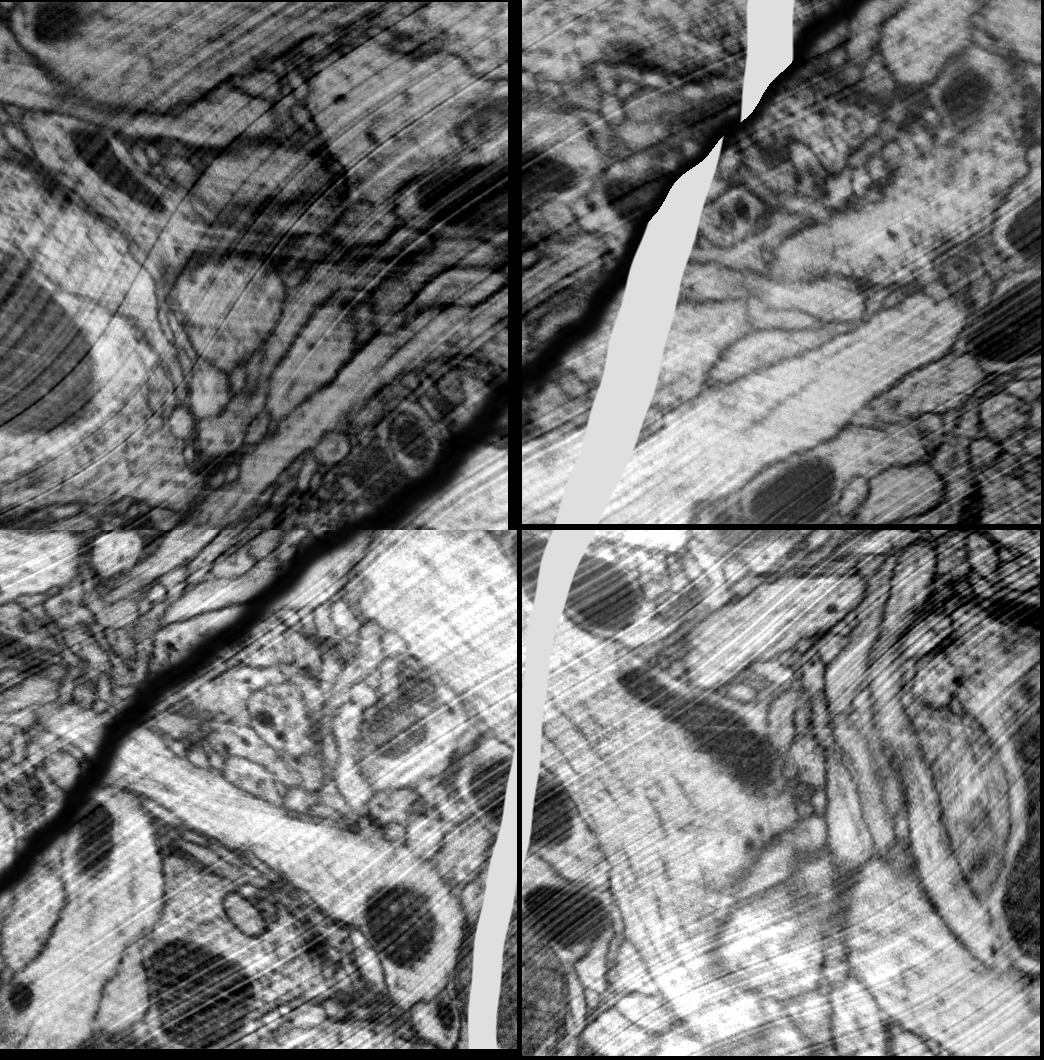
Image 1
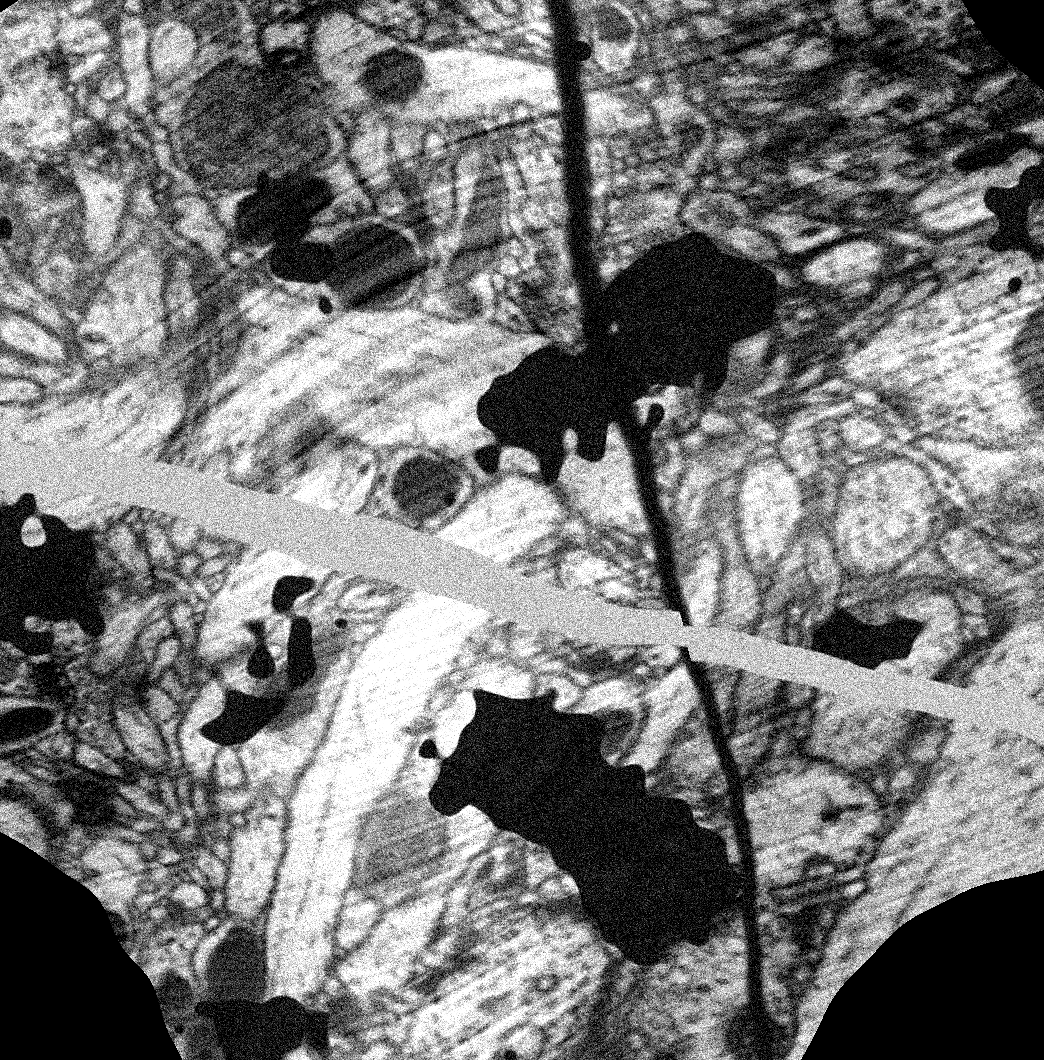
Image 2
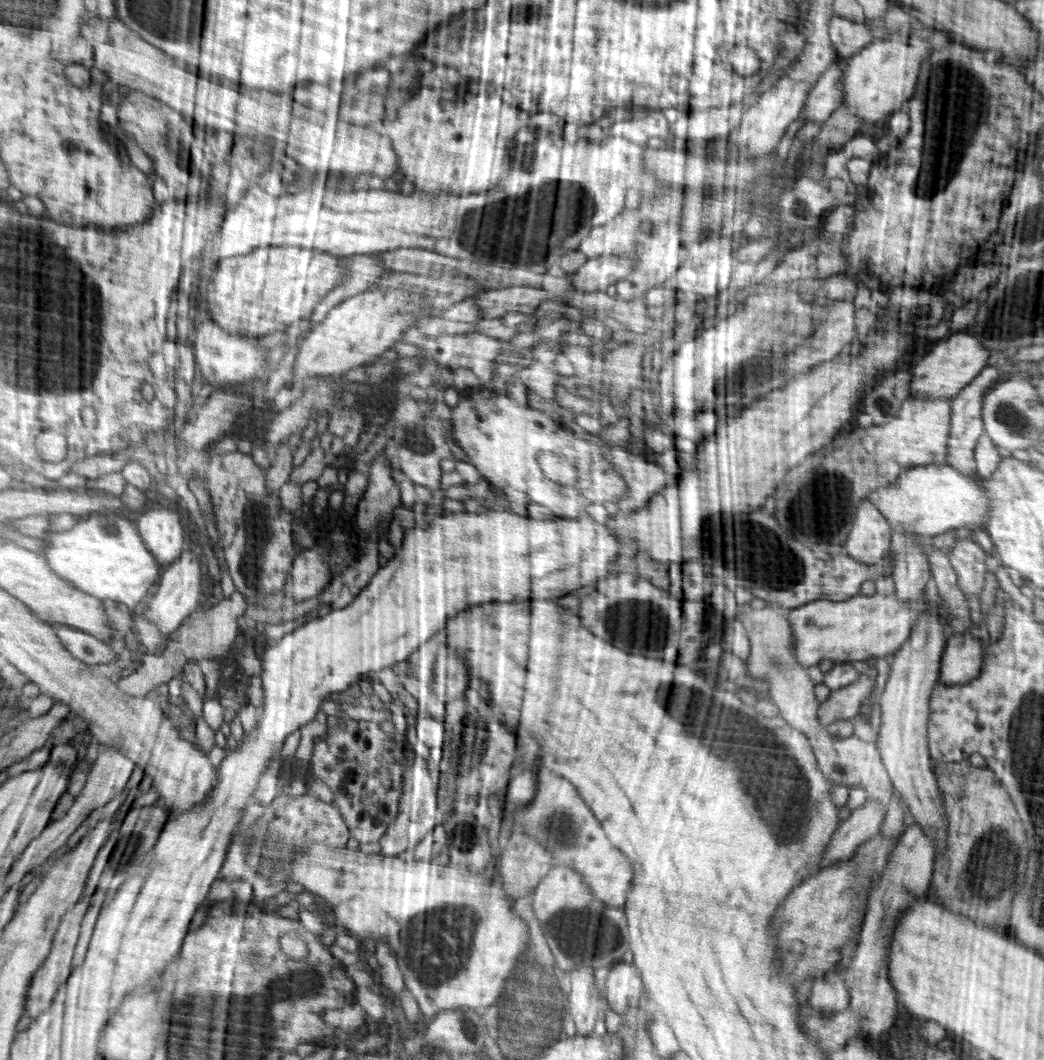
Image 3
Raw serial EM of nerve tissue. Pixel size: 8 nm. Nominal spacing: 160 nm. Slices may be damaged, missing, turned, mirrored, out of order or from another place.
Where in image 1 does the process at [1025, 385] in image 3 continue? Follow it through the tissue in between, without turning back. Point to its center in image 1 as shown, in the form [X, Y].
[1002, 413]

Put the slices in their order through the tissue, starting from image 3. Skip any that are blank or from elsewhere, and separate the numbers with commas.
3, 1, 2

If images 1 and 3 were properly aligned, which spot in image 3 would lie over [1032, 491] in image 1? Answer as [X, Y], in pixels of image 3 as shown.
[1038, 504]

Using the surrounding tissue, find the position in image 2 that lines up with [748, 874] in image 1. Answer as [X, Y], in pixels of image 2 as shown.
[181, 391]

